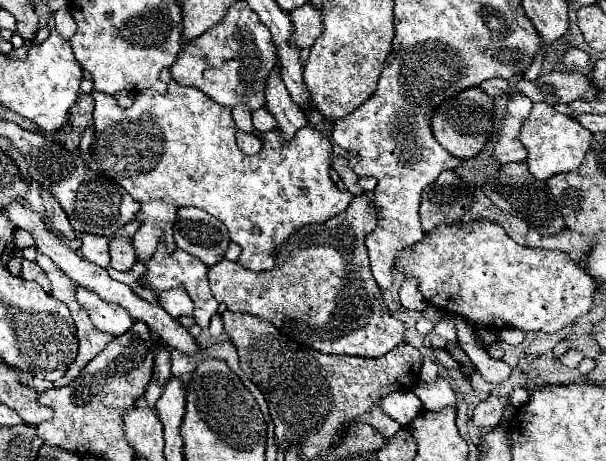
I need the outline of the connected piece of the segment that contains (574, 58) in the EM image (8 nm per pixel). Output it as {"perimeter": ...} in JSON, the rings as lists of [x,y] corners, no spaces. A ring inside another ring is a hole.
{"perimeter":[[[568,46],[560,60],[560,66],[586,66],[586,64],[588,64],[588,54],[574,46]]]}

